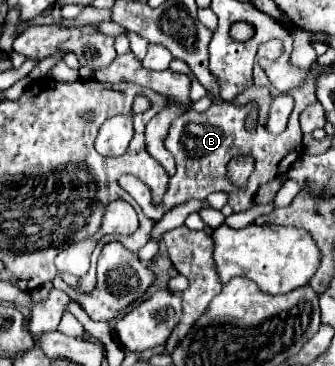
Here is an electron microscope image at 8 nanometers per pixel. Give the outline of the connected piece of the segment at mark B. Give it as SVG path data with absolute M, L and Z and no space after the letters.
M310 70L306 80L302 82L302 86L298 86L296 90L290 90L288 94L294 98L296 106L292 110L292 118L288 122L288 128L282 132L282 136L274 136L266 130L262 130L262 126L258 124L254 132L248 132L244 122L250 116L250 110L258 110L258 102L252 100L244 106L232 104L232 102L220 102L220 104L212 104L206 112L194 112L194 110L186 110L184 114L180 114L180 118L176 118L176 122L172 122L168 138L166 138L166 148L174 154L176 158L176 174L170 178L170 186L162 198L162 202L158 206L144 206L143 213L152 218L152 220L160 220L172 206L182 204L186 200L192 198L206 198L212 192L224 192L230 198L232 210L234 212L242 212L242 210L250 210L254 204L254 194L256 192L238 192L234 186L230 186L224 180L224 172L226 172L226 164L230 162L232 156L236 154L250 154L256 158L256 190L266 184L268 180L278 176L278 168L280 162L284 160L284 164L292 166L292 162L300 156L298 150L302 150L302 130L298 124L298 114L316 102L316 80L318 80L318 72Z

